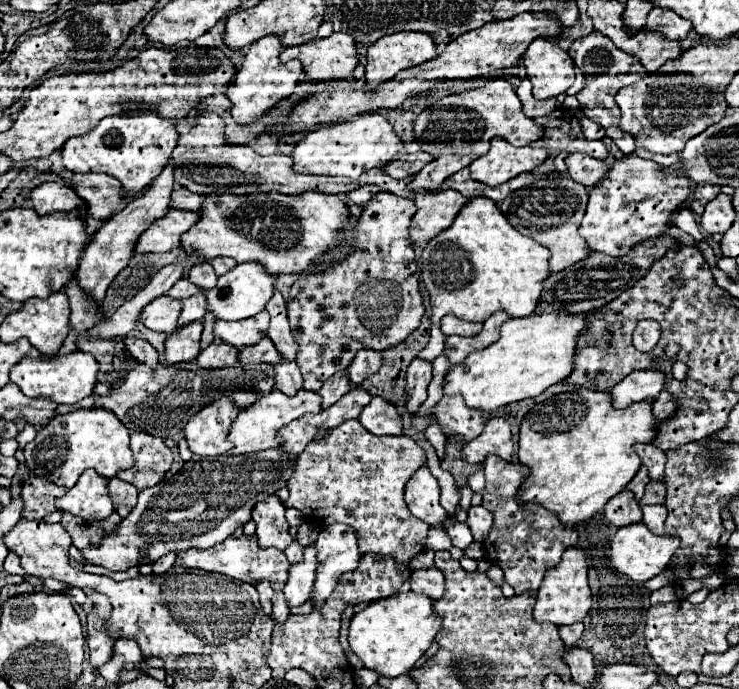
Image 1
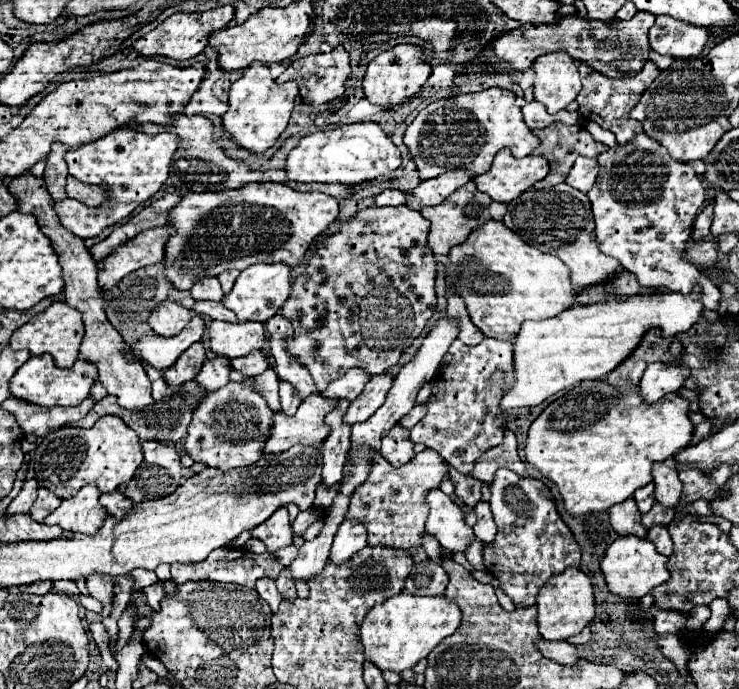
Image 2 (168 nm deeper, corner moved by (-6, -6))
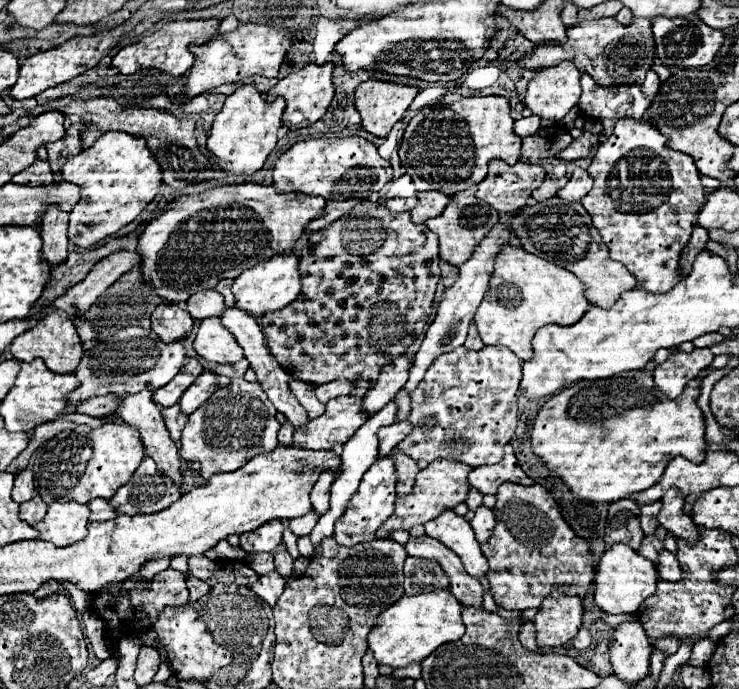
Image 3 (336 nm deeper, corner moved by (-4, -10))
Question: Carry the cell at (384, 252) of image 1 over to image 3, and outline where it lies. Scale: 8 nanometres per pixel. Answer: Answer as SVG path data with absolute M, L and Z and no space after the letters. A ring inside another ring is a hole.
M363 200L327 230L309 234L309 244L301 252L299 272L303 288L297 300L289 308L281 308L281 312L267 312L259 318L267 348L297 380L319 386L347 378L357 388L369 390L377 382L381 368L391 358L407 352L431 316L435 286L439 282L437 234L425 224L413 224L409 212L395 214L383 202Z

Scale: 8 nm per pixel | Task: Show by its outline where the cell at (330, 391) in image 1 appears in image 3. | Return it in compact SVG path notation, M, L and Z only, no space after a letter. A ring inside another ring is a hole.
M325 472L319 476L313 492L311 492L311 504L313 510L323 516L329 510L329 492L331 492L331 484L333 484L333 474Z

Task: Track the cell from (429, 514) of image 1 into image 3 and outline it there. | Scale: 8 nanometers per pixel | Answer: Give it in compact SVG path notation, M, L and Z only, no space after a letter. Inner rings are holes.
M453 510L429 520L425 524L425 534L453 550L461 558L469 576L483 578L485 572L489 572L487 560L481 552L481 544L475 540L471 524L463 516L457 516Z

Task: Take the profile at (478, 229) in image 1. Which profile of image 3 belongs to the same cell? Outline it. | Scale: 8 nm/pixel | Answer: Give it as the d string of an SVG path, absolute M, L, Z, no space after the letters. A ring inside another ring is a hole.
M505 246L495 260L495 272L491 278L491 290L483 298L475 324L483 344L507 346L521 360L533 358L531 340L535 332L545 324L571 326L589 310L589 300L585 298L585 284L565 268L551 264L549 260L537 258L523 248Z

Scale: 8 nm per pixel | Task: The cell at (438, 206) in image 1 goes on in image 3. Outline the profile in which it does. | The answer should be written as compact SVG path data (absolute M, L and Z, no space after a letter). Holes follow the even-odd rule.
M471 188L471 190L455 194L451 198L449 206L445 208L445 212L437 218L431 218L425 224L427 224L429 230L433 230L439 236L439 256L441 256L441 260L445 260L453 266L461 266L463 262L469 260L475 244L479 244L483 240L483 236L495 226L497 220L499 220L497 210L489 208L489 204L485 204L483 200L479 200L479 204L477 204L477 198L475 198L473 188Z

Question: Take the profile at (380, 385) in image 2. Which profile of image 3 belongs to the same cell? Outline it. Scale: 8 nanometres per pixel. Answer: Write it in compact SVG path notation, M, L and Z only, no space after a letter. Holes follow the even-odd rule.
M403 354L399 358L393 358L387 366L383 366L375 388L371 388L363 400L363 408L369 414L379 412L405 386L405 380L409 378L409 364L413 364L413 358Z

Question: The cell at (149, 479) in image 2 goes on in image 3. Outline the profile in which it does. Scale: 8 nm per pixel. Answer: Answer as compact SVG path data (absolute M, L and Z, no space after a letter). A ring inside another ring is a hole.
M145 456L131 480L109 500L117 514L155 514L177 502L179 490L155 468L153 458Z

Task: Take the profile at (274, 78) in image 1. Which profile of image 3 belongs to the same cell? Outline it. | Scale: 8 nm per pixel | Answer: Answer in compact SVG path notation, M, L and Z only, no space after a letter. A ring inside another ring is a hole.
M241 86L231 96L227 96L221 112L215 116L211 134L207 138L207 150L217 158L219 168L233 176L251 176L261 170L267 156L277 144L277 132L281 128L281 114L285 100L277 98L267 104L265 96L255 90L255 86Z

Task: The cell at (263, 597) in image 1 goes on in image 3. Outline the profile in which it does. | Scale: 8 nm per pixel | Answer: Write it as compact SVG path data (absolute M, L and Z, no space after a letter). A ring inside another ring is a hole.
M269 572L259 576L259 580L255 584L249 586L259 598L263 598L267 604L275 604L277 598L281 596L283 588L285 588L285 578L281 578L277 572Z

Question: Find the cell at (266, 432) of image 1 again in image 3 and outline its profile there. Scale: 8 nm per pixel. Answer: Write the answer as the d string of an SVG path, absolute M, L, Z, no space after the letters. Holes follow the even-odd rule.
M347 394L329 400L327 412L323 416L319 416L317 420L309 420L305 428L295 432L295 444L307 450L331 450L337 444L345 444L357 432L357 428L361 428L361 424L369 418L365 416L365 412L361 412L361 398L361 394Z

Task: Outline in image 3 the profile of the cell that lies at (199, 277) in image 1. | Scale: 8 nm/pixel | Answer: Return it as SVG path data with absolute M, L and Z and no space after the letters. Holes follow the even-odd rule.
M201 290L187 300L187 312L195 320L205 320L209 316L221 316L225 308L227 306L223 302L223 296L217 290Z

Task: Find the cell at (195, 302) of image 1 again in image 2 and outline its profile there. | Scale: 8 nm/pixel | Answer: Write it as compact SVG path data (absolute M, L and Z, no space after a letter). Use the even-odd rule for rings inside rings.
M195 314L191 318L191 322L181 330L181 334L171 336L171 338L163 338L159 336L159 340L153 340L153 336L143 336L137 346L133 356L141 362L147 362L159 370L169 368L171 364L175 364L175 360L197 340L201 340L205 332L205 320L203 316Z

